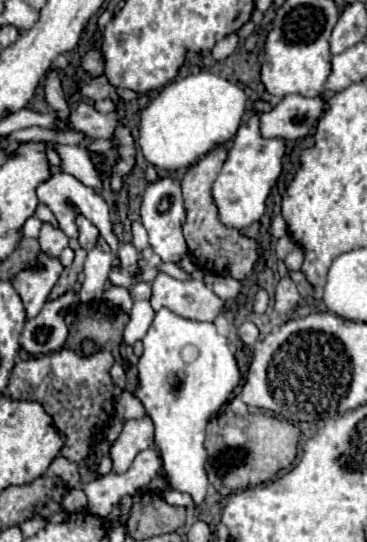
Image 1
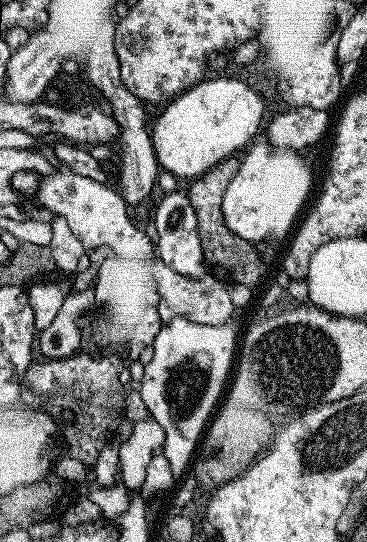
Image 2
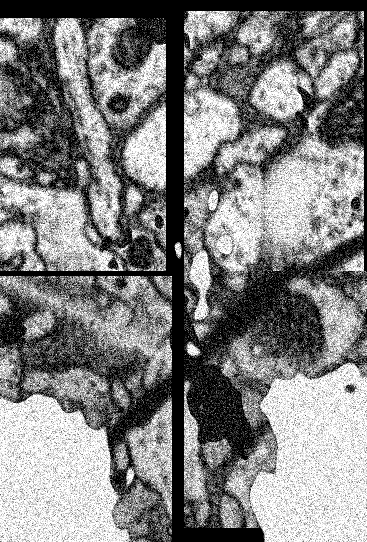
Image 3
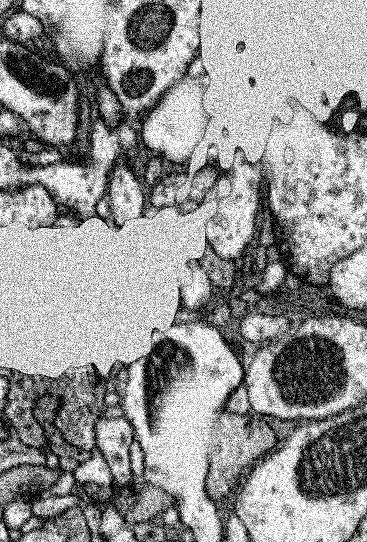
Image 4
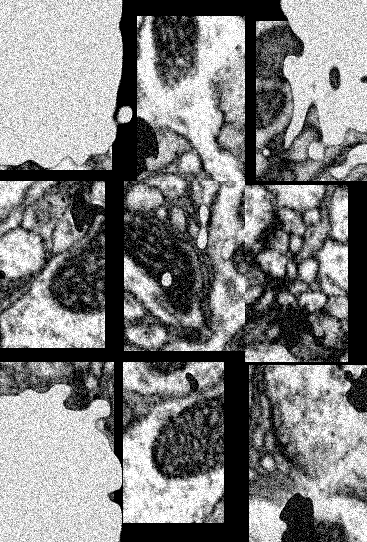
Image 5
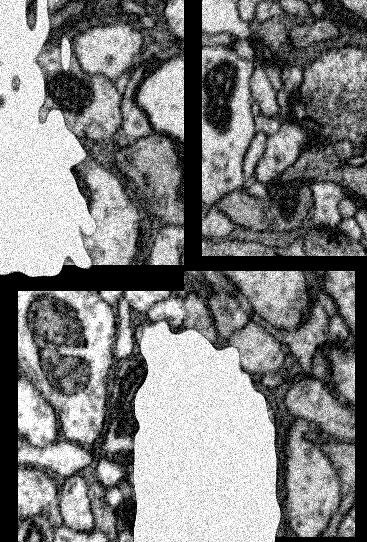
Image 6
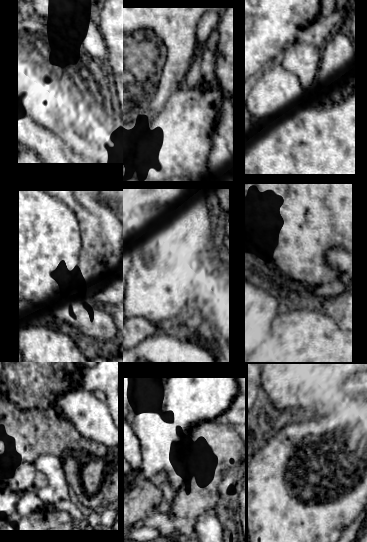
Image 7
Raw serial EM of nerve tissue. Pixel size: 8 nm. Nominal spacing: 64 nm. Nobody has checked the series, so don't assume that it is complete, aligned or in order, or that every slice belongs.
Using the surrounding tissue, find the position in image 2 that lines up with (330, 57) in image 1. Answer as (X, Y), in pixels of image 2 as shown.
(344, 63)

